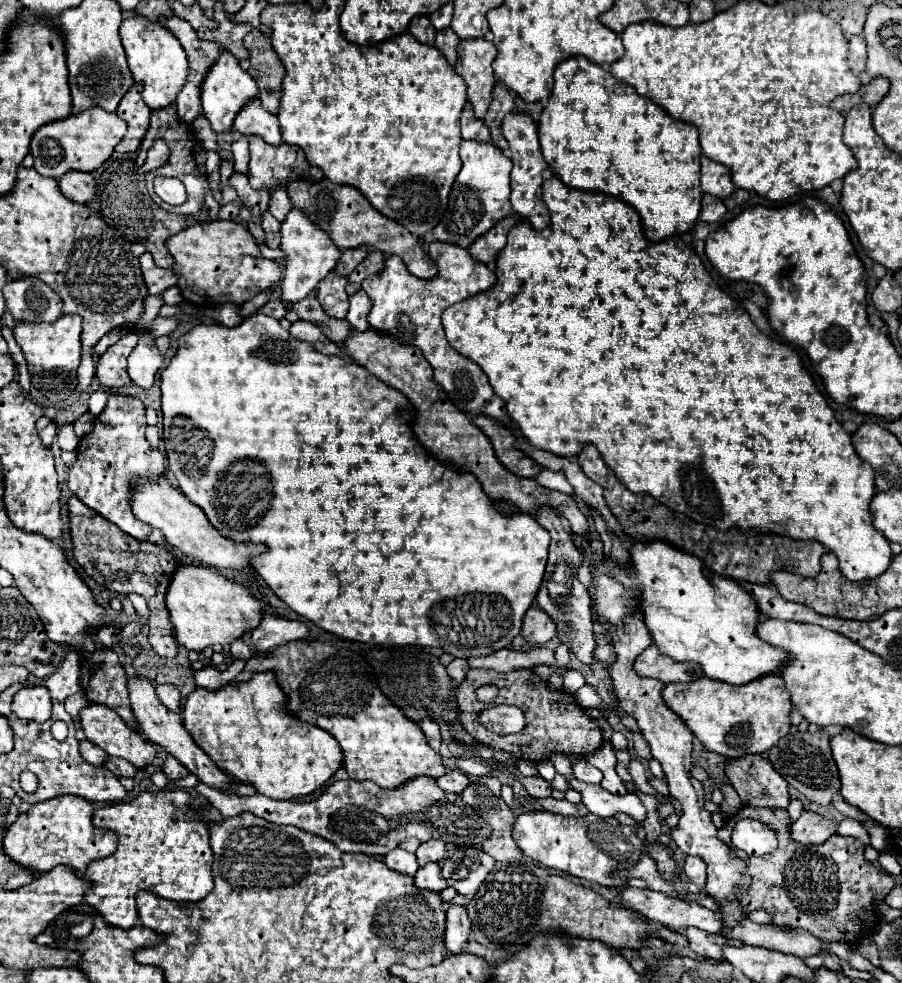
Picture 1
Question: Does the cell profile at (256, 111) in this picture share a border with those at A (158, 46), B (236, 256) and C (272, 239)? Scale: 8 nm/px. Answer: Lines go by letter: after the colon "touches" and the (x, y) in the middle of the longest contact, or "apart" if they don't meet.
A: apart
B: apart
C: apart

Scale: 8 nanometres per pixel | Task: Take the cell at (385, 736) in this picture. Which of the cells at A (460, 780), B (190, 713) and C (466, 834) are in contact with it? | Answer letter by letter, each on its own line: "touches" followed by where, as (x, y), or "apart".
A: touches (441, 773)
B: touches (295, 713)
C: touches (393, 787)

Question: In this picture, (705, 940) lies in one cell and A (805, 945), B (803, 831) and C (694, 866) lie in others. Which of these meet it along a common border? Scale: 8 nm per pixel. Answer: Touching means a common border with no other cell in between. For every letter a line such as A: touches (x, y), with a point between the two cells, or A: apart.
A: touches (731, 938)
B: apart
C: apart

